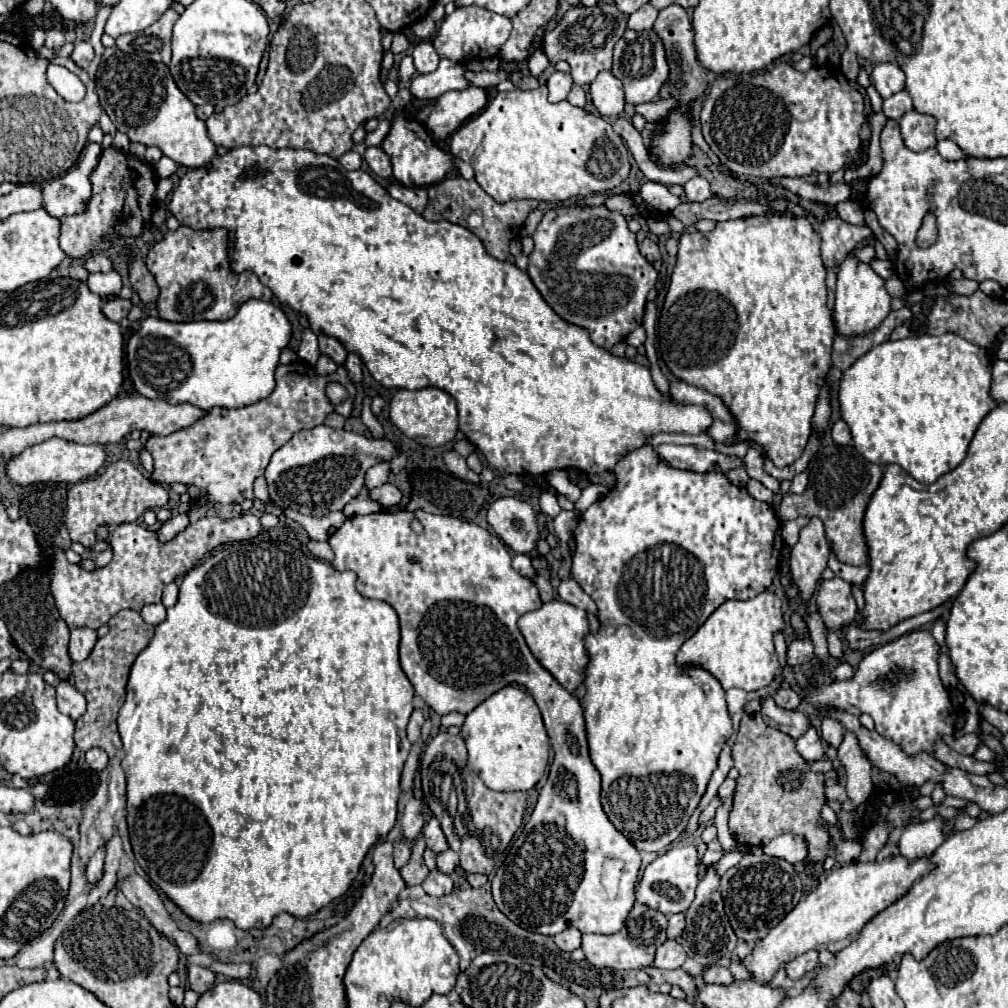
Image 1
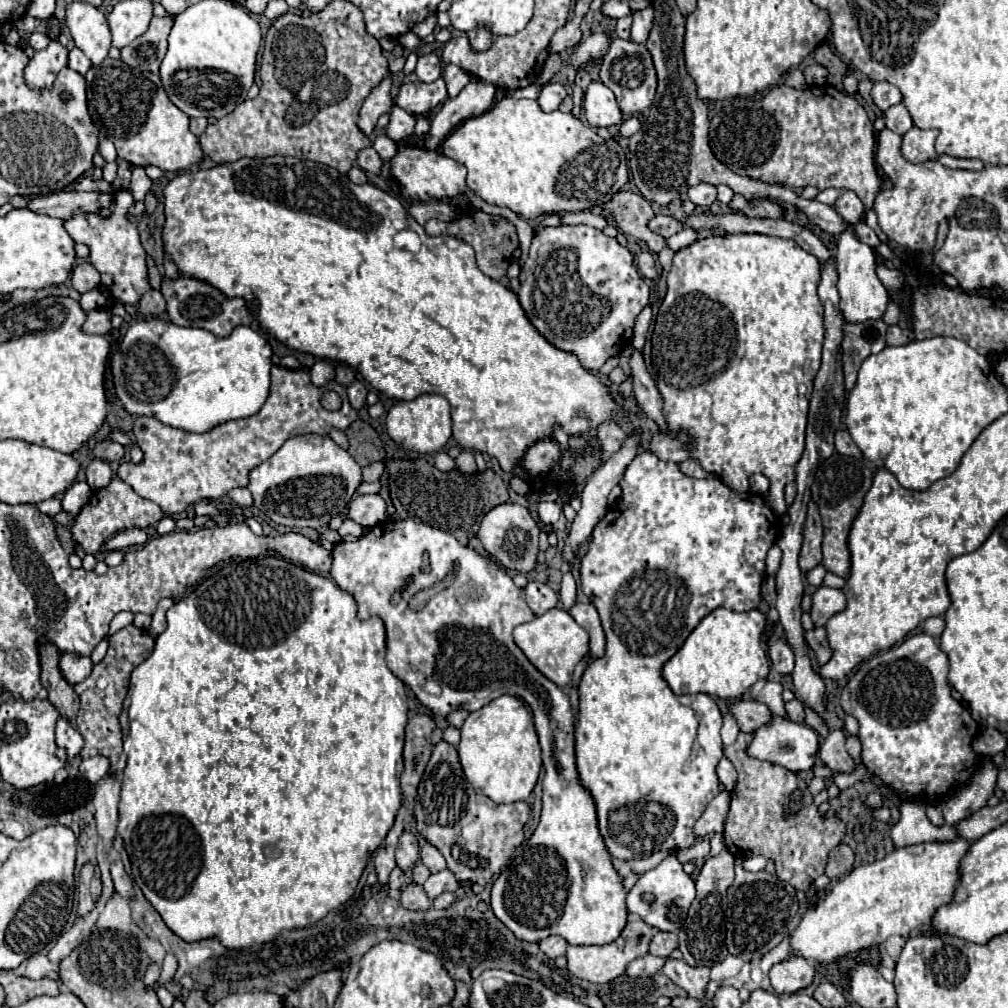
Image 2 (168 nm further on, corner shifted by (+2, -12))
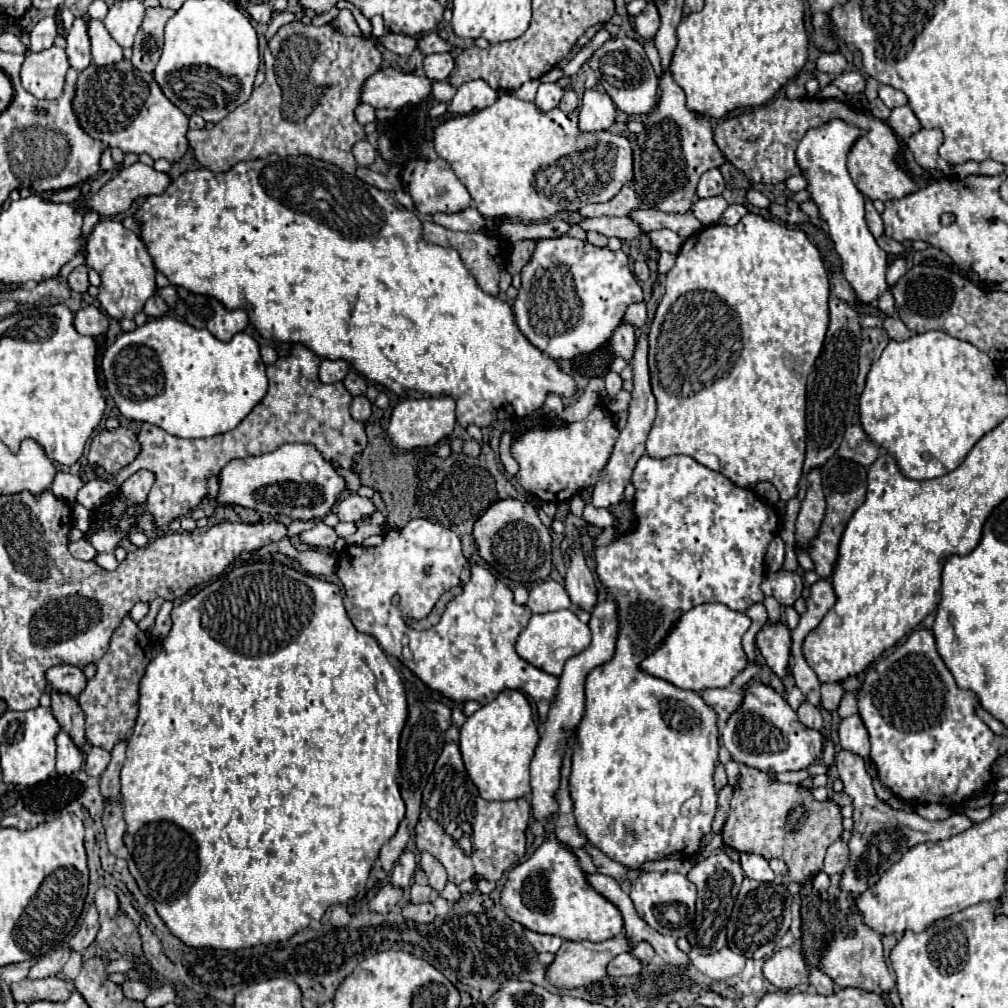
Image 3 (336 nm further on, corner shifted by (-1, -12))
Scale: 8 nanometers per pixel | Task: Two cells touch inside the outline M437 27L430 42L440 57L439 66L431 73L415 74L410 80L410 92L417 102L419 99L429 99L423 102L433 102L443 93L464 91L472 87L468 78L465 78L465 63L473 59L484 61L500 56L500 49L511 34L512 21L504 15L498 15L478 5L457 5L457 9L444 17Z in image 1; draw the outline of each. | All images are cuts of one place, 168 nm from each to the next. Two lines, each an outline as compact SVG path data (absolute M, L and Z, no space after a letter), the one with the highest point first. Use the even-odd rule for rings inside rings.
M478 5L458 6L455 11L444 17L437 26L435 35L430 39L440 58L450 59L455 63L487 60L500 56L500 49L511 34L512 21L504 15L498 15L478 7Z
M440 58L439 66L435 71L427 74L415 74L411 78L410 92L417 102L419 99L429 99L423 102L433 102L443 93L449 91L464 91L472 87L468 78L465 78L465 63L455 63L450 59Z

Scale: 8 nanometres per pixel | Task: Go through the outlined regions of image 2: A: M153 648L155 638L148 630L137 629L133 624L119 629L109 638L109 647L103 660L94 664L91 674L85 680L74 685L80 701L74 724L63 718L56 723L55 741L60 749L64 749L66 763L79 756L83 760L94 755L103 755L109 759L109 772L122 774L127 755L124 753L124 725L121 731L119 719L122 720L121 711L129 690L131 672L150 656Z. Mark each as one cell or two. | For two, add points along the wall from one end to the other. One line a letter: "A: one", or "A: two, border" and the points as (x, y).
A: two, border (74, 724), (74, 727), (83, 739), (82, 748), (79, 752), (80, 755)

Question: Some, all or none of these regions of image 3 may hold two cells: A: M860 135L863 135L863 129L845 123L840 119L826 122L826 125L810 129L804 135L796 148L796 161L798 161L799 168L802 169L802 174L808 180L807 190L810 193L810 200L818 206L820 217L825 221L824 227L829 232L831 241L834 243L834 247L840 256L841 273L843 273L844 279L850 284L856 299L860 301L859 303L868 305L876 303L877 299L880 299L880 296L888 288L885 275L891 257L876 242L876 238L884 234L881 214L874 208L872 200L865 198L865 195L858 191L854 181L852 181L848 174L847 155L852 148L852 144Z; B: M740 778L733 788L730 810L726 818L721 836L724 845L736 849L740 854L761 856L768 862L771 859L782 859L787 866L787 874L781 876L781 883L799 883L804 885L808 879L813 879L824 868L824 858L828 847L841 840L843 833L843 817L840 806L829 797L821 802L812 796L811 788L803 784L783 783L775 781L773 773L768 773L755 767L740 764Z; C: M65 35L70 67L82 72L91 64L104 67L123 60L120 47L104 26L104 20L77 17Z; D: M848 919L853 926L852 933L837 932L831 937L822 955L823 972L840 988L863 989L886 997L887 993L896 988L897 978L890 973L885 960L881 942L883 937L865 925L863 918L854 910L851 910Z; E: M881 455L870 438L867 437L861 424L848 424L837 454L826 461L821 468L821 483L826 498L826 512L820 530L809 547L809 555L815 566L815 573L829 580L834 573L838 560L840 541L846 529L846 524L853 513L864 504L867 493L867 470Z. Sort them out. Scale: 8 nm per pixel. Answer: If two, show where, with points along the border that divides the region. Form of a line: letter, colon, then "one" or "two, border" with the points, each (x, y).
A: two, border (865, 198), (864, 220), (867, 229), (875, 238)
B: one
C: two, border (87, 18), (86, 32), (90, 45), (91, 61), (93, 63)
D: one
E: two, border (836, 454), (853, 460), (867, 469)

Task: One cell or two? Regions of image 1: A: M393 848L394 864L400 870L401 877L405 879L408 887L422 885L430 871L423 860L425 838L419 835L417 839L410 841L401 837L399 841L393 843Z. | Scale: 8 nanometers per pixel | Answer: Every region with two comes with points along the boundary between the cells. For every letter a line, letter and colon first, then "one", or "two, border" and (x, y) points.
A: two, border (411, 841), (410, 855), (400, 869)

